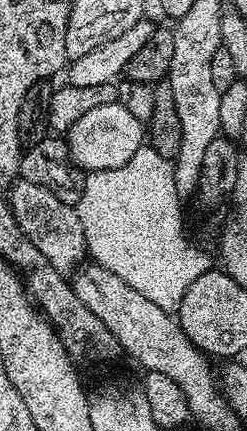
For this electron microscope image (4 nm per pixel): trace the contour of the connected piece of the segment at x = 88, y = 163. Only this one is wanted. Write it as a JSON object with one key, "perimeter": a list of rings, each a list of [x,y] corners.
{"perimeter":[[[118,101],[103,104],[103,108],[94,108],[79,116],[79,120],[75,120],[67,132],[69,155],[83,172],[123,168],[123,164],[127,164],[127,160],[139,152],[146,138],[147,130],[143,123],[135,120],[135,116],[131,116],[131,112],[127,112],[127,108],[123,108]]]}

